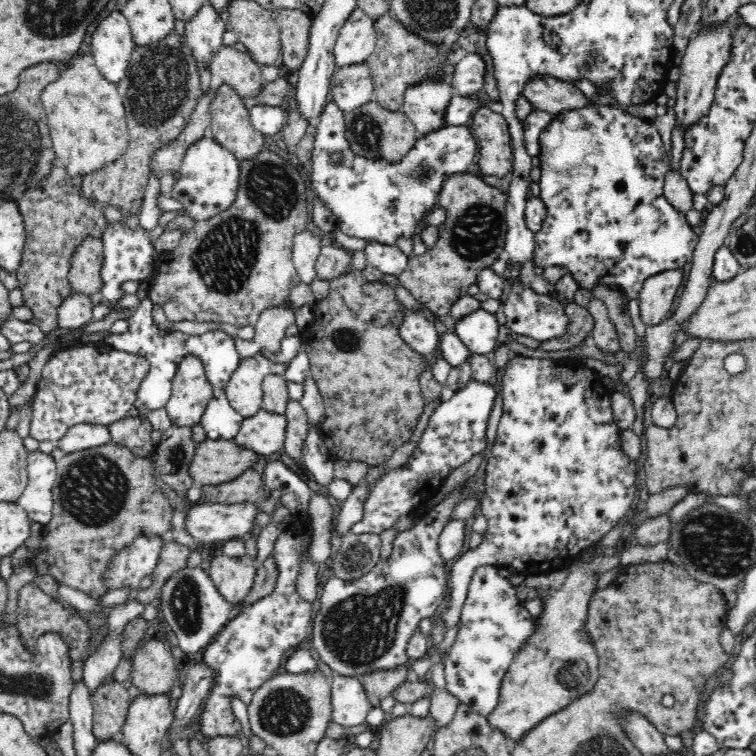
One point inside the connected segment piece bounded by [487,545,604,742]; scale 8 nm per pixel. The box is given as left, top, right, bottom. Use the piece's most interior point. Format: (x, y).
(557, 663)

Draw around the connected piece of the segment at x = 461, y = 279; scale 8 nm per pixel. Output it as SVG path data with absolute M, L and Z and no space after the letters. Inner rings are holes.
M473 171L453 174L442 186L442 192L438 196L437 206L446 208L448 219L439 226L440 236L438 242L427 251L418 256L410 257L406 270L395 276L396 286L408 290L412 298L422 304L436 317L448 315L454 303L467 294L467 288L475 283L478 270L486 266L490 267L498 258L505 245L507 196L503 191L485 183Z

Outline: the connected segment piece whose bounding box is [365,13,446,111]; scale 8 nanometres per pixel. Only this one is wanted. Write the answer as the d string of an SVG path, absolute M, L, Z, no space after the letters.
M390 13L378 18L374 24L377 36L375 50L365 60L374 86L374 100L391 111L400 110L406 88L418 84L424 78L442 76L446 57L438 55L436 45L424 42L419 36L408 32Z

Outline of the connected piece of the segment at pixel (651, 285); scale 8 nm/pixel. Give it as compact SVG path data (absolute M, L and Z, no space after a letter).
M670 269L644 281L638 296L640 316L646 325L660 324L671 315L674 298L684 278L683 269Z

